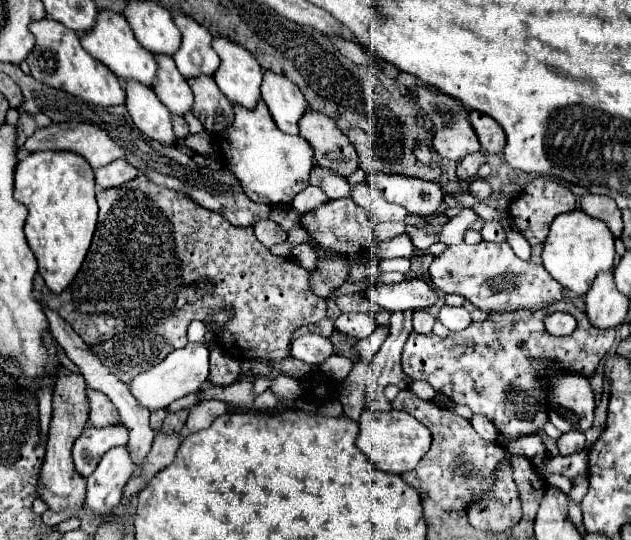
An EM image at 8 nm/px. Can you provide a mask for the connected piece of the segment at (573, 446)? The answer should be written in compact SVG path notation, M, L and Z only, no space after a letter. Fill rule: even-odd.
M566 432L558 438L558 450L560 454L572 454L572 452L580 452L586 448L586 438L582 432Z

